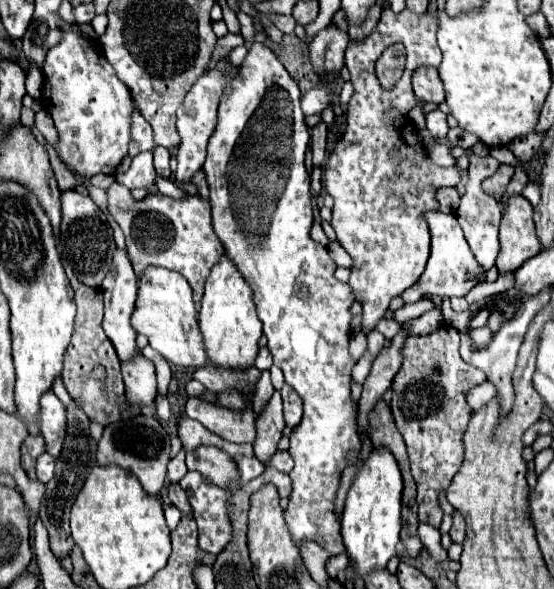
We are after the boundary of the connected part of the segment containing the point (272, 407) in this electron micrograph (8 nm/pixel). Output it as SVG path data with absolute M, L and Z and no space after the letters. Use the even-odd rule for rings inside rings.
M275 392L269 404L265 406L263 414L257 418L257 440L253 442L255 456L263 466L269 466L271 456L277 452L277 444L283 436L283 406L281 406L281 394Z

